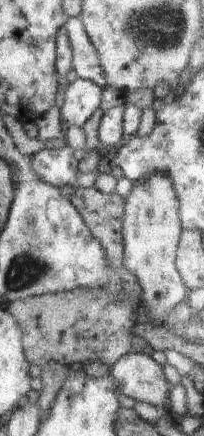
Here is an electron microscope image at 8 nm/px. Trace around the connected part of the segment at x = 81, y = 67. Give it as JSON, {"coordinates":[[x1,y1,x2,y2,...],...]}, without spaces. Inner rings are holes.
{"coordinates":[[71,16,65,28,69,33,73,50,73,68,78,76,96,82,102,88,108,85,108,78,101,64,101,56,86,30,83,17]]}

